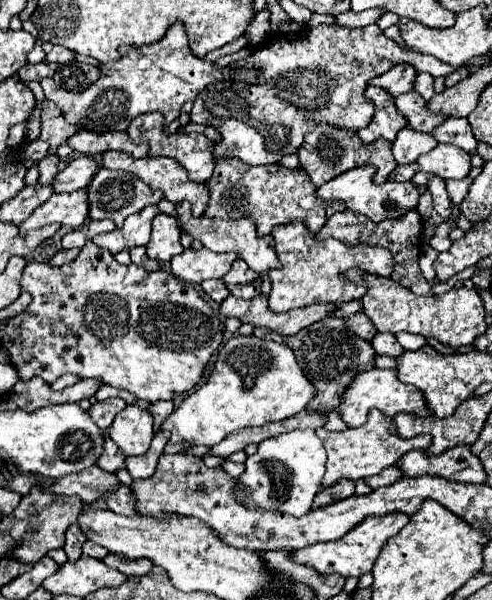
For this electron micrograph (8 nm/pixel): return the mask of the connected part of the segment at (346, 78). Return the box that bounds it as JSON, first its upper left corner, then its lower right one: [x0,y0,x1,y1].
[193,24,455,166]

